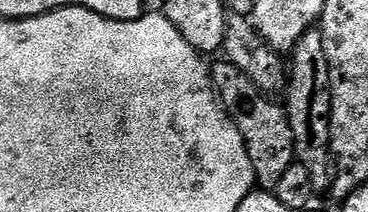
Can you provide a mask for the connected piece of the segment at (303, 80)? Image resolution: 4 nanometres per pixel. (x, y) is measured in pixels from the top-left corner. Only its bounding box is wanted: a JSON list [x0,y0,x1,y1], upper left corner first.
[287,29,331,191]

